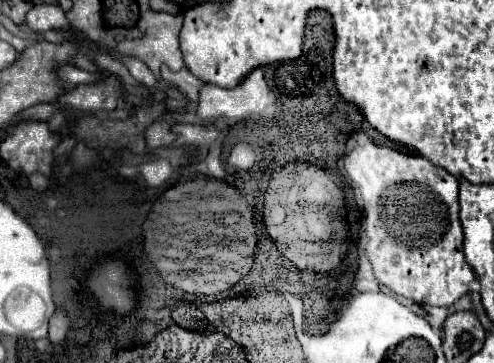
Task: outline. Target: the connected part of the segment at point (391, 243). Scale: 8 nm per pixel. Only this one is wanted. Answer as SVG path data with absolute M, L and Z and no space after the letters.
M371 141L351 151L351 155L345 159L345 171L355 181L359 191L359 205L367 231L367 257L379 283L397 295L437 307L451 307L459 297L469 293L469 285L475 281L475 273L469 269L461 249L463 229L459 225L459 181L453 175L431 167L421 157L407 155L391 147L377 147Z

